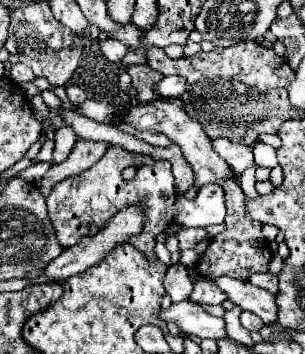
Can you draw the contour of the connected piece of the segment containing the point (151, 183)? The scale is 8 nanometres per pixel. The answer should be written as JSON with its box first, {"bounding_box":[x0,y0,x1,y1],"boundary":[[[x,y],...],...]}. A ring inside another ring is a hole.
{"bounding_box":[46,145,176,259],"boundary":[[[112,145],[94,167],[54,185],[52,193],[46,199],[48,217],[56,229],[56,237],[62,247],[72,247],[80,241],[80,237],[98,233],[98,229],[102,229],[110,221],[110,217],[118,213],[118,209],[124,209],[134,203],[140,203],[144,207],[146,223],[142,235],[136,237],[132,245],[148,259],[156,259],[156,235],[160,235],[172,223],[176,203],[174,175],[168,161],[154,161],[148,155],[128,153],[126,149]],[[126,167],[136,167],[136,177],[132,181],[122,179],[122,171]]]}

